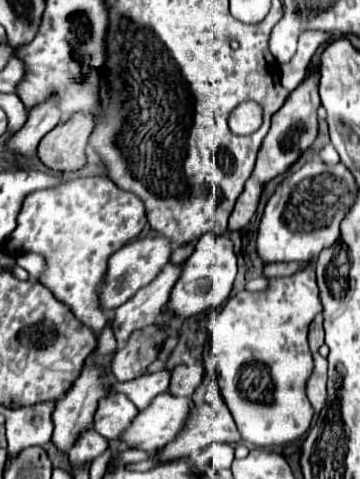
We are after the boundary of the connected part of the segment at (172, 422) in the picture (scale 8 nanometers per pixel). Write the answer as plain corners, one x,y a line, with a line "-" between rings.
171,393
157,395
149,407
141,409
129,429
119,437
127,447
153,451
167,445
185,425
189,401

